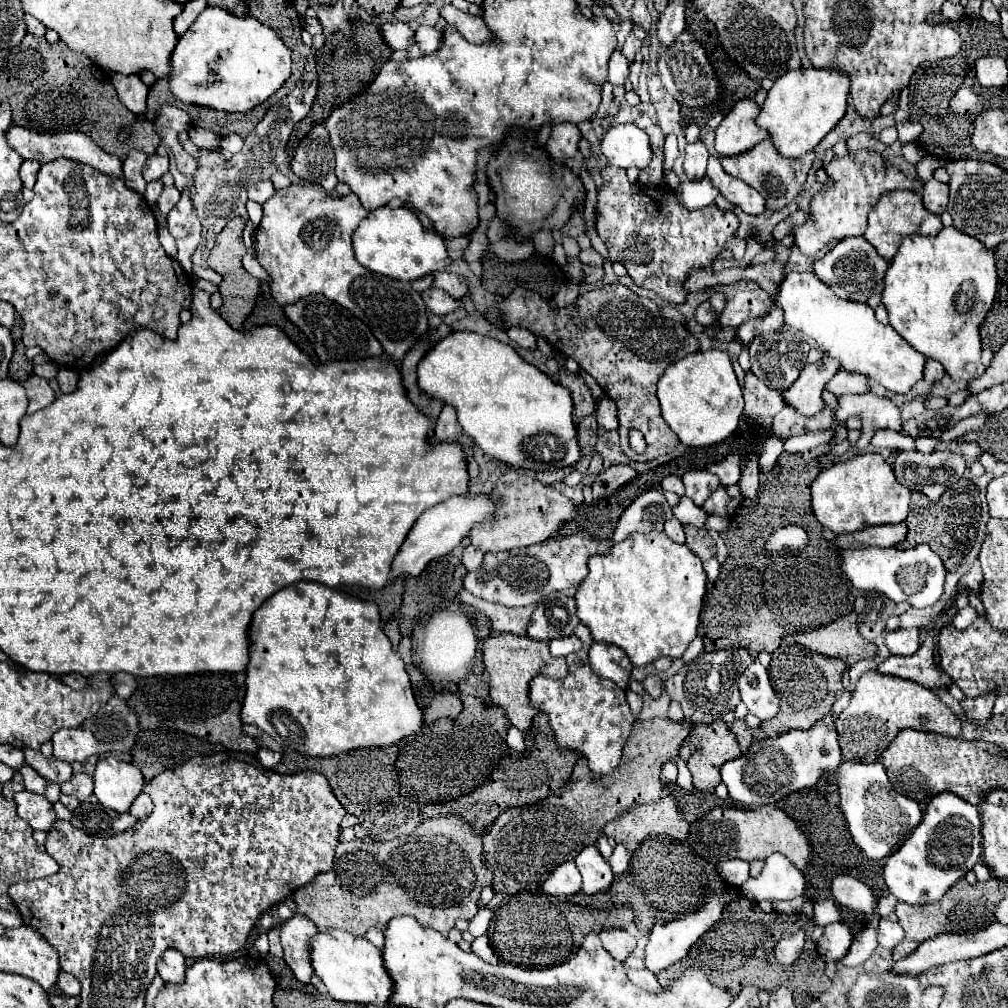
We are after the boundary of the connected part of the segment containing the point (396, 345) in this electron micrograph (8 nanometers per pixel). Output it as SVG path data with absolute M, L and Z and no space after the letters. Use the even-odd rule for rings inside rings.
M293 183L263 203L259 233L255 231L255 253L257 261L273 279L271 295L279 305L289 305L311 293L323 293L369 325L387 357L401 361L429 329L425 303L411 283L377 275L355 261L351 237L359 221L367 215L369 211L363 209L355 193L331 197L317 185Z

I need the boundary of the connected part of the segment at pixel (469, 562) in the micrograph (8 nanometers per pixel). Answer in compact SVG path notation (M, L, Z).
M469 545L469 547L463 549L463 557L461 557L461 561L463 561L463 565L465 565L467 571L475 571L475 569L483 563L483 555L485 555L483 551L479 551L477 547Z

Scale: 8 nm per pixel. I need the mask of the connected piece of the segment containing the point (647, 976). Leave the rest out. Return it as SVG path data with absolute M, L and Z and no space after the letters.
M625 967L625 971L629 975L629 979L635 985L639 985L641 989L647 989L649 993L659 993L661 985L653 973L649 973L646 969L633 970L628 967Z

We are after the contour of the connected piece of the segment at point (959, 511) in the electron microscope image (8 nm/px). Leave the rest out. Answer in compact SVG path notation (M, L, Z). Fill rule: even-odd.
M961 479L959 485L947 489L947 493L943 493L943 497L937 503L927 501L923 493L911 491L911 507L907 515L909 533L905 541L901 541L895 547L909 549L915 547L917 543L927 543L941 557L945 569L955 571L961 565L965 553L973 547L977 539L977 527L973 519L981 519L981 501L979 501L979 489L969 479Z

